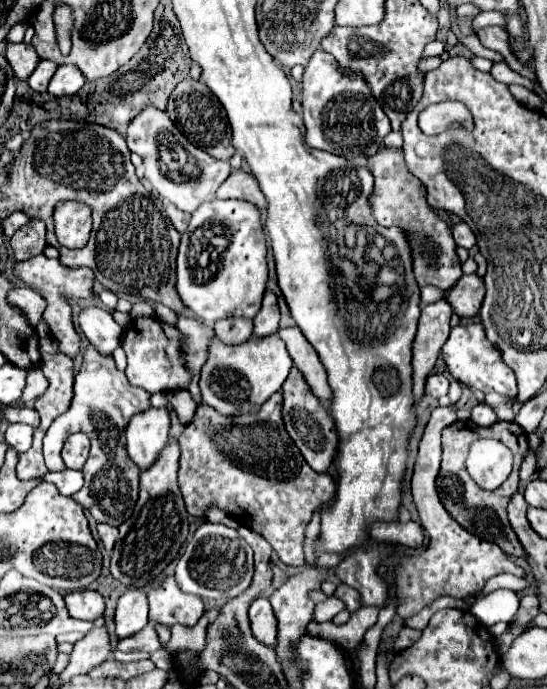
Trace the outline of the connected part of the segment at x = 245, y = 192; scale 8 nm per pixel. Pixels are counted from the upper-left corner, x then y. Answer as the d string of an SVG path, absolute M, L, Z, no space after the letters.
M242 169L232 171L232 175L220 185L218 199L242 199L256 205L258 211L266 207L266 197L262 195L256 179Z

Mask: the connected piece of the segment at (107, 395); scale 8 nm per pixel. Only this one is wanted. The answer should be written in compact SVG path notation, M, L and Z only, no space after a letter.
M86 347L84 353L84 363L80 373L76 375L76 383L74 383L74 399L72 405L66 413L62 413L60 417L54 419L54 423L50 425L50 429L46 431L43 437L43 455L45 465L49 471L62 471L66 468L65 463L61 457L61 450L68 435L72 433L86 433L90 439L90 457L84 465L84 487L80 491L76 491L72 495L72 499L76 503L80 503L84 509L88 509L92 513L92 517L96 519L96 523L108 523L112 527L122 525L130 515L132 509L138 501L138 475L140 469L130 461L128 453L126 453L126 441L124 441L124 429L128 425L128 421L134 417L134 413L142 413L150 407L150 393L134 387L128 383L126 375L122 371L116 369L116 363L112 359L112 355L98 355L98 351L94 351L94 347Z

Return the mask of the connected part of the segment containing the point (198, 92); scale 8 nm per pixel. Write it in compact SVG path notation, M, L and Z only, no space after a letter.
M192 77L180 81L168 99L166 113L182 131L182 135L186 135L186 139L194 143L198 149L206 151L216 159L230 159L234 155L234 147L230 143L230 123L224 113L224 107L202 81L196 81Z

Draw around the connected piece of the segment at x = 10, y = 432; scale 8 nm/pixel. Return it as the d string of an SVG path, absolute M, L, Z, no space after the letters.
M10 424L5 432L5 441L19 453L26 452L32 445L34 429L26 424Z

